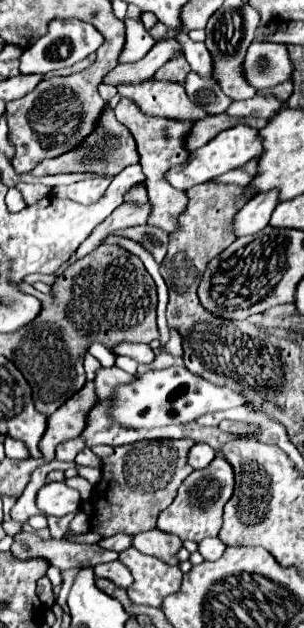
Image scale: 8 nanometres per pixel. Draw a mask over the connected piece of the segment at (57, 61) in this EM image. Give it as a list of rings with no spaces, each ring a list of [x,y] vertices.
[[[69,19],[69,21],[53,21],[49,25],[47,35],[43,35],[35,45],[27,47],[21,55],[21,73],[49,73],[55,69],[71,67],[77,61],[83,61],[87,55],[95,53],[103,43],[103,35],[89,23],[79,21],[79,19]]]

